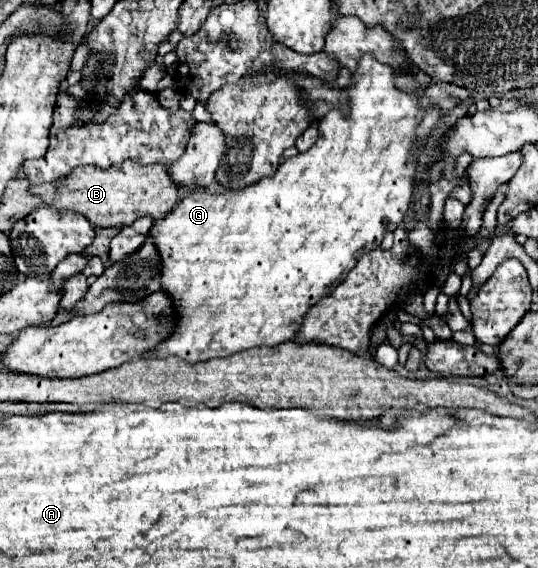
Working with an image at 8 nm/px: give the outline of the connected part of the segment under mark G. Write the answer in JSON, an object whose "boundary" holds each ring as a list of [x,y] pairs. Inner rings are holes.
{"boundary":[[[364,56],[358,62],[358,70],[352,74],[354,78],[354,86],[348,88],[348,98],[350,98],[350,116],[344,118],[340,114],[340,110],[330,110],[320,122],[318,122],[318,142],[308,150],[302,152],[294,158],[284,160],[276,174],[270,178],[262,178],[260,182],[246,186],[244,190],[224,190],[220,194],[208,194],[206,190],[196,190],[188,196],[184,196],[176,208],[162,220],[156,220],[152,230],[150,230],[150,238],[154,240],[154,246],[158,246],[158,254],[162,254],[162,290],[166,290],[166,294],[170,294],[170,298],[174,298],[174,308],[178,314],[178,330],[174,330],[174,334],[170,334],[170,338],[166,338],[166,342],[160,342],[152,352],[154,358],[168,358],[168,356],[178,356],[184,362],[204,362],[204,360],[212,360],[212,358],[226,358],[232,356],[234,352],[242,352],[242,350],[250,350],[250,348],[258,348],[258,346],[274,346],[280,342],[288,342],[294,340],[298,336],[298,330],[302,326],[304,316],[308,314],[308,310],[320,302],[320,298],[326,298],[326,294],[330,294],[344,278],[346,274],[356,266],[358,258],[362,258],[362,254],[368,254],[374,246],[380,246],[384,240],[384,234],[390,230],[396,230],[396,226],[404,220],[404,214],[408,210],[410,204],[410,196],[412,196],[412,184],[414,184],[414,166],[406,166],[420,150],[420,146],[424,146],[424,138],[430,134],[430,130],[442,120],[440,118],[440,110],[432,108],[432,110],[420,110],[418,108],[418,100],[424,96],[426,88],[428,88],[428,76],[424,72],[420,72],[418,68],[412,70],[418,86],[418,92],[400,92],[394,86],[394,70],[386,64],[376,62],[372,56]]]}

